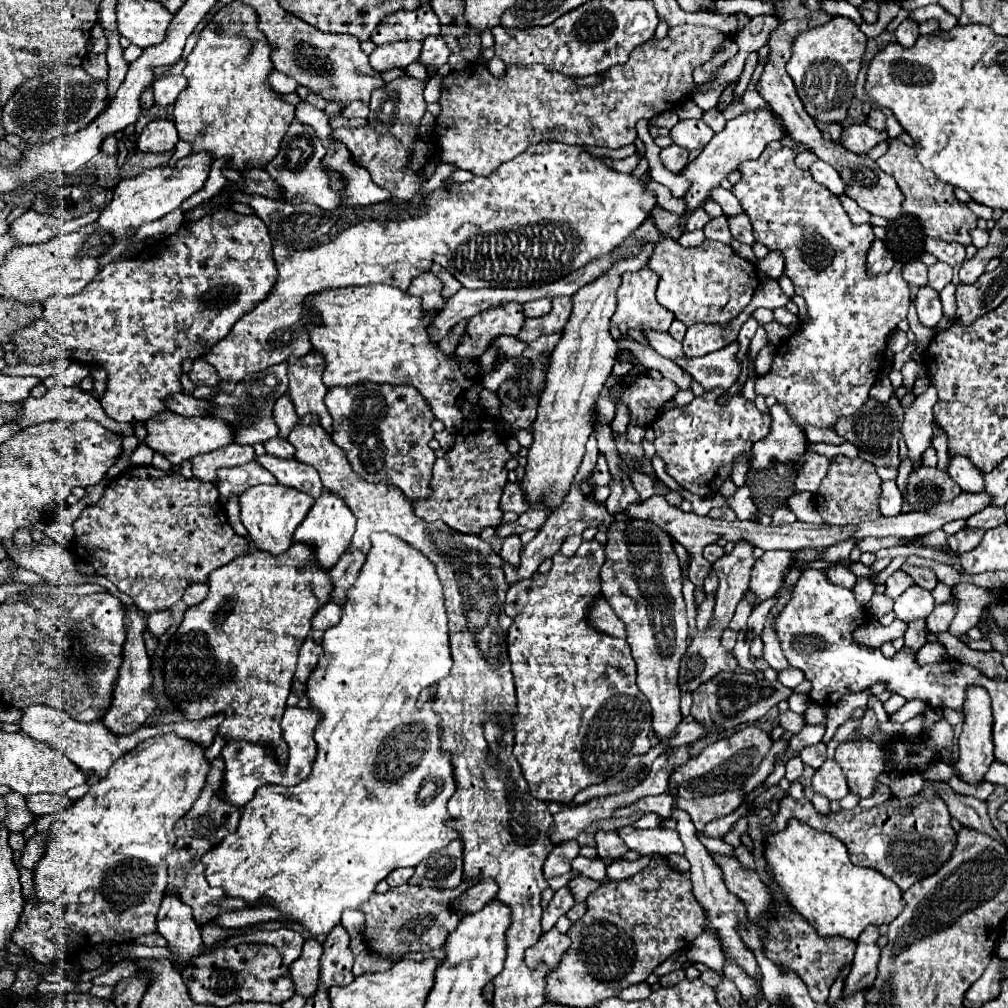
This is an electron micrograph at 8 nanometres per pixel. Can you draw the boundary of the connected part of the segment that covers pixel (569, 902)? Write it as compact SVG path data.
M568 887L556 891L554 899L548 903L548 907L542 913L542 933L546 933L548 929L552 929L556 925L558 917L566 915L572 905L574 905L574 899L572 899L572 893L570 893Z

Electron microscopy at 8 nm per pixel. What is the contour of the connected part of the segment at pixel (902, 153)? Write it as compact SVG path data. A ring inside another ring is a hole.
M890 139L888 141L888 151L884 157L878 159L878 165L884 173L892 175L904 193L904 203L902 209L914 217L918 217L924 235L944 239L944 241L956 241L964 247L972 243L970 231L976 227L978 217L968 209L966 203L960 203L954 197L954 187L942 183L932 171L924 169L916 157L914 147L908 147L900 139Z

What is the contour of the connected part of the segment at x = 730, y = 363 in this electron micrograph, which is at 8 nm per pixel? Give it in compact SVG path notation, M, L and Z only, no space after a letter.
M730 343L720 351L714 351L704 357L676 361L686 373L690 373L706 391L714 387L728 389L740 375L740 367L736 361L738 343Z

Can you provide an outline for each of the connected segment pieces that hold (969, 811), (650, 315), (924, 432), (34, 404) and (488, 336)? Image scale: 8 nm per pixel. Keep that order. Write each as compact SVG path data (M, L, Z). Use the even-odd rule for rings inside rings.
M944 783L944 789L940 789L940 799L946 801L948 811L952 817L956 817L962 825L982 831L986 835L994 835L996 839L1000 839L998 831L992 827L990 817L986 813L986 803L976 799L976 797L966 797L966 795L958 795L956 791L952 791L952 787L948 783Z
M644 267L640 271L625 272L622 285L618 289L618 305L612 315L612 323L626 323L632 329L640 329L640 325L650 325L658 331L668 331L674 315L658 305L656 289L660 277Z
M930 385L910 407L904 409L902 435L908 445L908 457L914 463L914 469L922 467L922 455L932 443L932 407L936 403L936 387Z
M56 385L56 387L48 389L48 393L46 393L44 397L40 397L40 399L28 397L26 401L22 401L20 415L16 415L14 423L16 423L20 429L24 429L24 427L30 427L30 425L38 425L38 423L44 423L44 421L58 419L58 417L62 417L62 419L66 419L66 421L84 421L84 419L98 421L100 425L104 425L106 429L110 429L112 433L118 433L118 435L122 435L122 437L134 433L132 425L112 421L112 419L100 409L100 403L94 399L92 393L84 393L84 391L80 391L78 387L64 387L64 385Z
M504 303L484 313L476 313L468 319L466 335L460 339L456 353L460 357L478 359L496 337L500 335L518 335L520 325L524 323L522 305L520 303Z

